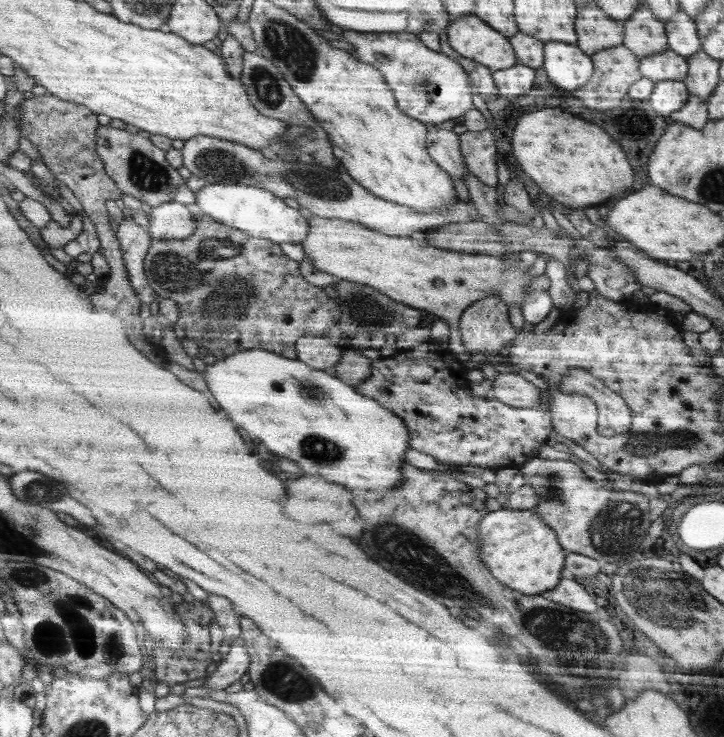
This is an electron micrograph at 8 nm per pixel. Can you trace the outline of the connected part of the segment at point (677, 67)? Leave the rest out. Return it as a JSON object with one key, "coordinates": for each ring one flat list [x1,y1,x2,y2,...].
{"coordinates":[[668,49,640,59,641,76,654,82,660,80,684,81,689,72,688,58]]}

